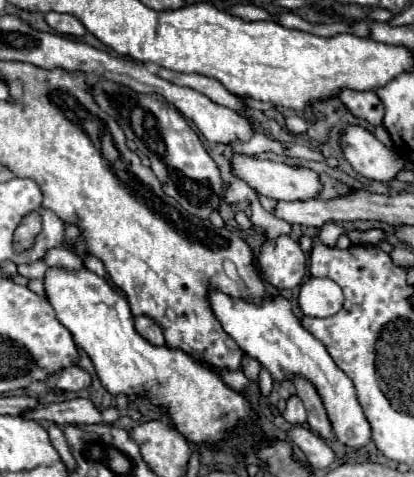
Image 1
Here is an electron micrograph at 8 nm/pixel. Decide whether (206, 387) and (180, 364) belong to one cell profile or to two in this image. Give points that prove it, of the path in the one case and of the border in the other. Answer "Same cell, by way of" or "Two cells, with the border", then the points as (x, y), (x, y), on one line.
Same cell, by way of (193, 374)

